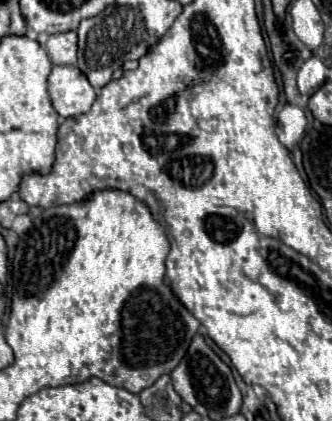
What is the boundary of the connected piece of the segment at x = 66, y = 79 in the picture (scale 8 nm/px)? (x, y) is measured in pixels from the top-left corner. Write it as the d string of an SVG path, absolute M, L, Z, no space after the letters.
M53 65L49 95L55 111L63 119L87 113L95 101L95 89L87 83L87 77L71 65Z

